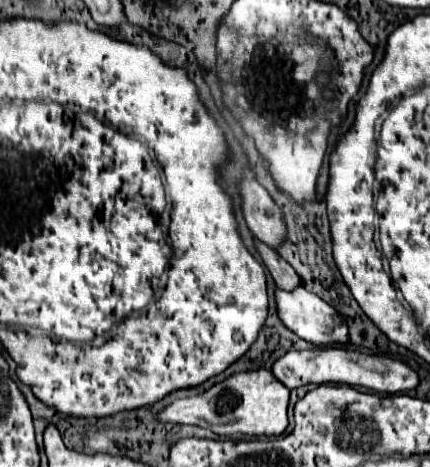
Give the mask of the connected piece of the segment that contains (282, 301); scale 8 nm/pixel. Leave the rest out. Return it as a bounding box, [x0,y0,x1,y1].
[276,286,348,346]

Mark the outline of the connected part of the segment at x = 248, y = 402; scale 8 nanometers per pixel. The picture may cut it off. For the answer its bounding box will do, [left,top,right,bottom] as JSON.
[156,370,290,436]

